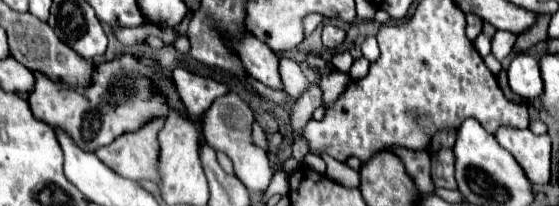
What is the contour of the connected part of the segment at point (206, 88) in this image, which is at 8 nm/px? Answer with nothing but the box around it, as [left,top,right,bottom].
[172,68,228,118]

